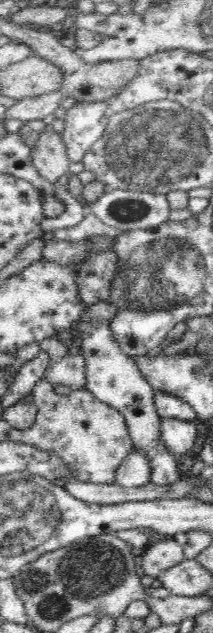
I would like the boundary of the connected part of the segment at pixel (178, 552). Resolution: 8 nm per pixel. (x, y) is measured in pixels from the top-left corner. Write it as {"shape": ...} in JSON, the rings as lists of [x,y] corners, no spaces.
{"shape":[[[167,537],[145,548],[141,567],[146,575],[158,578],[160,573],[164,573],[164,570],[170,569],[173,565],[178,565],[178,562],[181,562],[184,557],[183,547],[174,537]]]}

